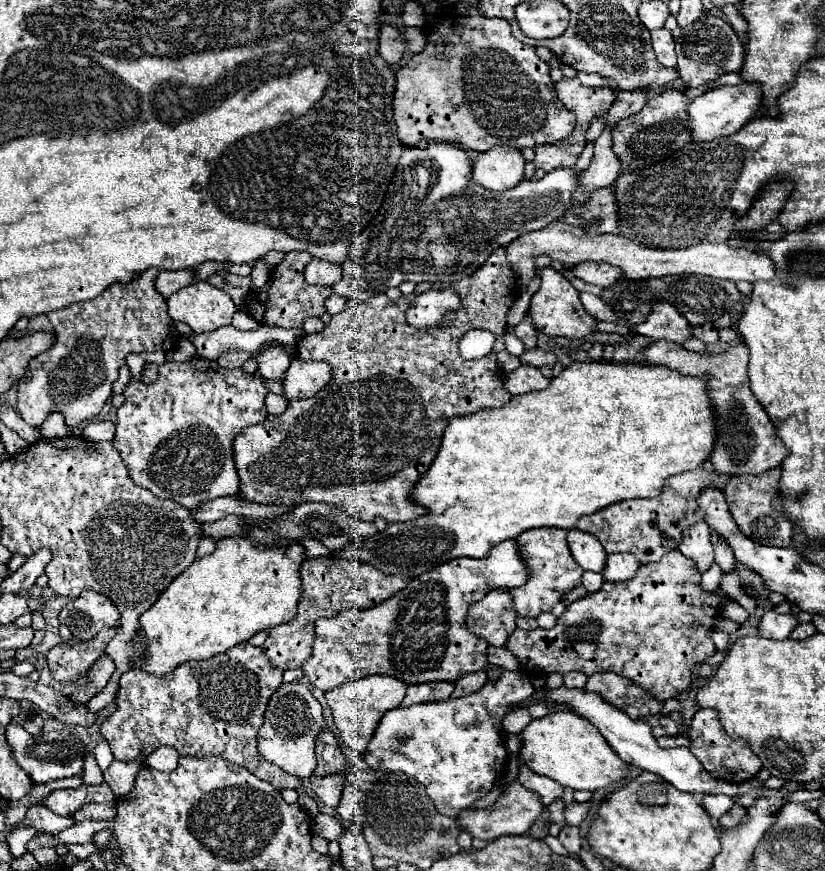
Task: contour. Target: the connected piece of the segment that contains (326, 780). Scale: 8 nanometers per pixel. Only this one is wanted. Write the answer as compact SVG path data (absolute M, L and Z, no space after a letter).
M336 774L336 776L310 776L310 782L312 782L312 790L314 794L326 804L326 806L332 806L332 808L338 808L340 804L340 796L342 796L342 790L344 790L344 776Z

